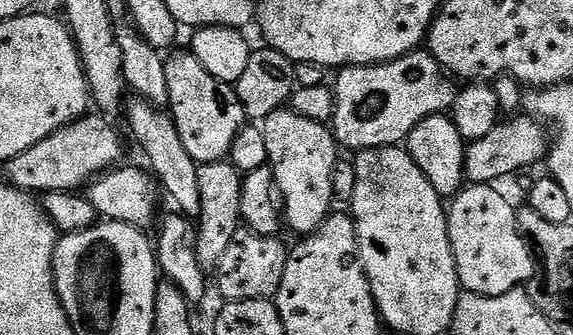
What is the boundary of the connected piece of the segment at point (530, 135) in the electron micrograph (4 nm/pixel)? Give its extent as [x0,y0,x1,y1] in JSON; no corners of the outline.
[466,114,550,184]

